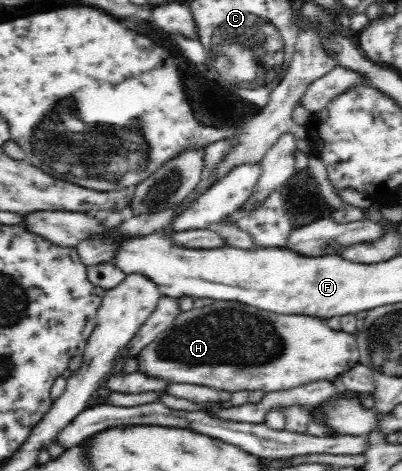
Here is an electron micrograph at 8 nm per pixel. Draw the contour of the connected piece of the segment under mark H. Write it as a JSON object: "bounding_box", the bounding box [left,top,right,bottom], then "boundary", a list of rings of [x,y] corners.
{"bounding_box":[137,301,360,392],"boundary":[[[215,301],[212,305],[206,305],[201,308],[193,308],[187,312],[183,311],[165,332],[157,335],[157,338],[148,344],[137,354],[138,371],[152,376],[153,378],[162,378],[167,382],[175,384],[198,384],[201,386],[209,386],[217,390],[225,390],[229,392],[239,392],[239,390],[263,390],[263,392],[275,392],[280,390],[289,390],[295,386],[303,386],[309,382],[317,382],[317,380],[329,380],[333,382],[337,376],[340,376],[348,368],[353,368],[357,362],[360,362],[360,351],[358,346],[358,337],[354,333],[343,331],[335,331],[327,325],[327,321],[319,317],[311,317],[305,314],[275,314],[268,310],[261,310],[256,306],[249,306],[235,301]]]}

